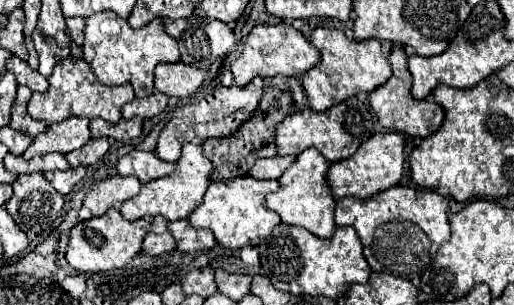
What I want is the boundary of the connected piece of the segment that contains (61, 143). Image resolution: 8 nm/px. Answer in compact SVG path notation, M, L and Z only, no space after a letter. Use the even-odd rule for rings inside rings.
M71 116L61 122L49 124L47 130L39 136L33 138L33 144L23 152L27 160L39 154L49 154L49 152L73 152L89 142L89 120Z

